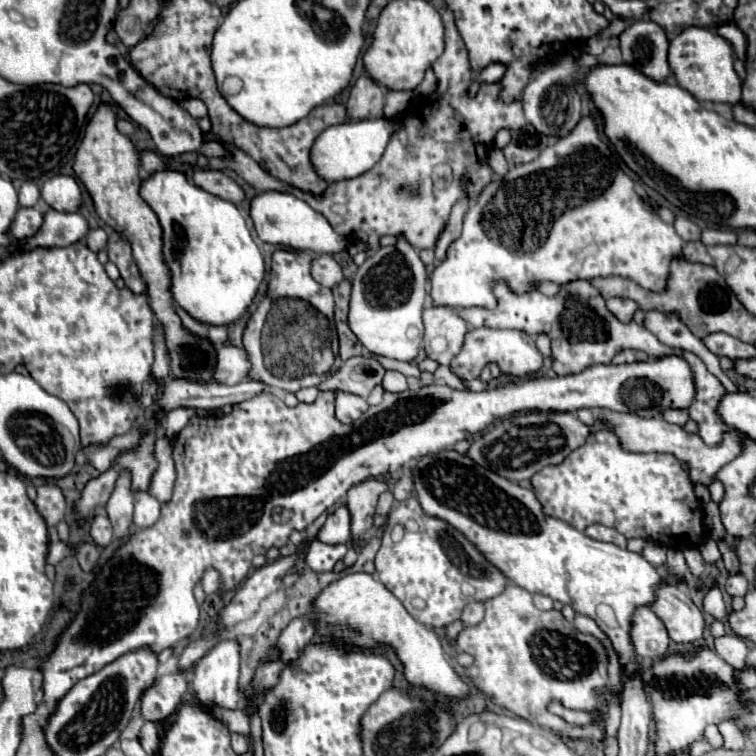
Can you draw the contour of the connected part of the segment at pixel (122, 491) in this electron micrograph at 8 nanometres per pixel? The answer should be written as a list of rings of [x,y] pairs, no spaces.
[[[122,470],[118,480],[116,480],[116,486],[114,486],[114,492],[106,504],[106,512],[108,512],[108,518],[114,526],[114,534],[118,538],[126,536],[128,534],[128,528],[132,524],[132,478],[128,474],[128,470]]]

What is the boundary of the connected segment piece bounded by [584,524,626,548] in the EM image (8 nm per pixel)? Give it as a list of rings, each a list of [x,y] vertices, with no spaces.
[[[592,524],[584,530],[584,534],[588,534],[592,540],[600,540],[600,542],[612,542],[620,548],[626,548],[626,538],[614,530],[614,528],[608,528],[608,526],[602,526],[602,524]]]

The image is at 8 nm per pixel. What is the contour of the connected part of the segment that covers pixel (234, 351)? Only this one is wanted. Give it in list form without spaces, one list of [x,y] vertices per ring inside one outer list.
[[[222,346],[218,350],[218,366],[214,372],[214,380],[222,384],[238,384],[250,372],[250,360],[244,348]]]

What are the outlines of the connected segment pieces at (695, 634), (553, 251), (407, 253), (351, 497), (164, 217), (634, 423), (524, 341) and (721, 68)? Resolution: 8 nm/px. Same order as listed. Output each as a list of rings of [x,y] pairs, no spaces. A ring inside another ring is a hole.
[[[668,582],[658,586],[656,602],[652,602],[650,610],[664,622],[668,636],[676,644],[690,644],[704,632],[706,624],[702,612],[678,586]]]
[[[582,118],[570,136],[548,146],[540,158],[514,166],[506,176],[490,182],[478,200],[470,204],[462,236],[452,242],[448,258],[430,276],[430,296],[434,306],[492,308],[496,306],[496,296],[492,294],[496,282],[504,282],[512,292],[524,294],[534,290],[538,282],[564,284],[606,276],[622,276],[644,286],[644,290],[660,292],[668,282],[668,266],[672,258],[680,256],[682,248],[684,240],[676,234],[674,226],[644,208],[644,202],[634,192],[632,178],[600,140],[594,120]]]
[[[400,238],[394,246],[382,246],[378,252],[370,252],[366,262],[356,270],[352,278],[352,300],[348,324],[366,350],[412,362],[422,348],[422,310],[426,298],[426,266],[418,252]]]
[[[390,474],[372,476],[372,478],[366,478],[364,482],[352,486],[352,490],[348,490],[348,494],[346,494],[346,506],[352,516],[352,536],[354,536],[356,546],[358,546],[358,536],[364,530],[372,528],[372,516],[376,510],[376,502],[378,502],[380,494],[390,488],[388,480],[390,480]]]
[[[160,170],[150,174],[140,188],[140,196],[160,218],[164,230],[164,260],[172,272],[172,294],[174,300],[190,312],[194,318],[212,324],[228,326],[236,322],[252,304],[260,282],[264,280],[264,258],[260,248],[254,244],[252,234],[242,218],[240,210],[206,190],[200,190],[186,174],[178,170]]]
[[[600,410],[598,420],[620,438],[620,446],[624,446],[624,450],[632,450],[632,452],[640,452],[640,454],[670,452],[678,460],[688,462],[690,464],[690,480],[700,482],[700,484],[710,484],[714,480],[714,474],[722,466],[726,466],[730,460],[734,460],[742,450],[742,438],[736,432],[728,432],[724,436],[722,444],[718,444],[718,446],[706,446],[698,434],[690,436],[684,432],[684,428],[670,424],[662,418],[640,418],[636,414],[620,414],[614,410]]]
[[[476,328],[466,334],[466,342],[460,350],[460,354],[452,360],[450,370],[464,380],[478,378],[482,368],[490,362],[496,362],[500,370],[514,378],[524,378],[528,374],[534,374],[542,368],[542,354],[538,352],[534,338],[520,330],[494,330],[494,328]]]
[[[688,28],[680,32],[672,42],[670,42],[670,52],[668,52],[668,62],[670,70],[674,72],[678,84],[692,92],[696,100],[706,100],[706,102],[720,102],[720,104],[736,104],[740,102],[742,96],[742,82],[738,74],[734,72],[734,54],[730,44],[714,34],[710,28]]]

